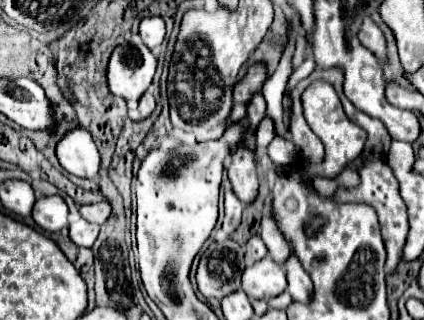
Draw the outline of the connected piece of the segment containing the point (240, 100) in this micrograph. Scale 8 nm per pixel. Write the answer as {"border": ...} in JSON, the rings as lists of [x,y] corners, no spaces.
{"border":[[[255,61],[247,69],[239,87],[233,89],[233,109],[231,109],[231,115],[225,123],[225,127],[231,127],[231,125],[243,121],[243,117],[247,117],[247,101],[251,101],[251,97],[261,91],[265,81],[267,81],[267,65]]]}

